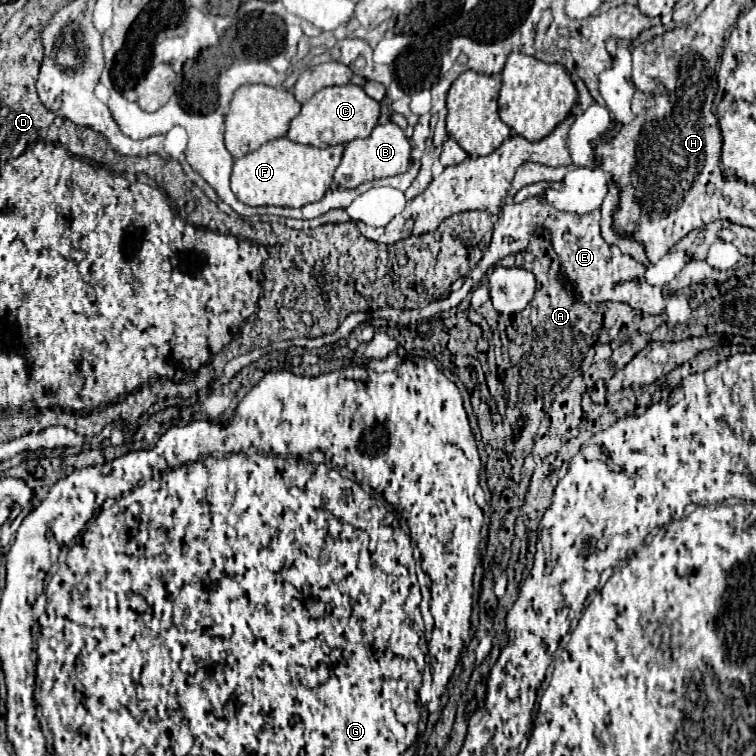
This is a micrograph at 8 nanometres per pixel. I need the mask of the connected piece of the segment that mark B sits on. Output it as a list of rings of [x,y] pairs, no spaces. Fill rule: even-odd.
[[[388,122],[382,126],[378,124],[378,126],[374,126],[374,130],[368,138],[352,140],[346,144],[342,162],[334,172],[334,182],[340,188],[352,190],[364,182],[370,182],[370,180],[380,180],[380,178],[402,174],[410,166],[410,150],[412,150],[410,140],[404,136],[404,132],[394,122]]]

